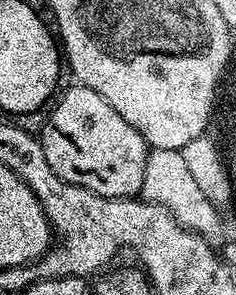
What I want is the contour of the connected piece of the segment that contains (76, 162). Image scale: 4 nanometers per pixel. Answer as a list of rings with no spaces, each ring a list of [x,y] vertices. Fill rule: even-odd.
[[[73,84],[59,98],[56,99],[57,107],[45,122],[45,131],[39,134],[43,156],[47,156],[47,164],[51,164],[55,176],[104,198],[140,195],[150,151],[145,137],[131,128],[99,92],[91,92],[91,88]]]

